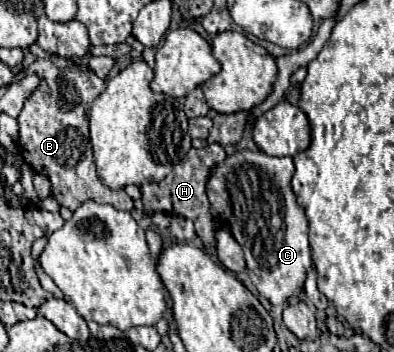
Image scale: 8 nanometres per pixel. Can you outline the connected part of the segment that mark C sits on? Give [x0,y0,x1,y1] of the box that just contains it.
[207,151,312,305]

